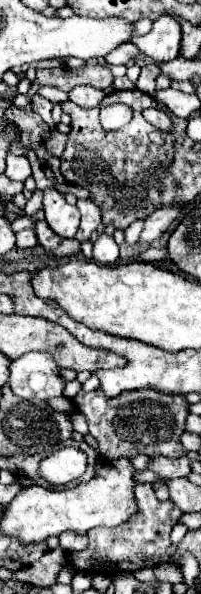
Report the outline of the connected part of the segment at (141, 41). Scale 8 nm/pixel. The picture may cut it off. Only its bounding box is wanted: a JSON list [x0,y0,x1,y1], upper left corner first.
[132,16,182,62]

